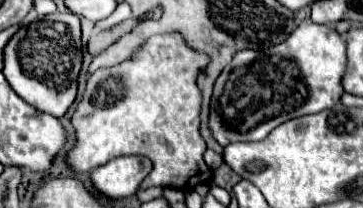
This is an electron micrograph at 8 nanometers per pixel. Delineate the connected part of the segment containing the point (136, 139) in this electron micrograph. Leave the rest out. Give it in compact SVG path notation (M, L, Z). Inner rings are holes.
M163 34L163 36L149 38L147 44L135 54L135 58L113 68L97 70L87 80L81 102L71 116L71 124L75 128L75 144L65 154L67 166L83 174L103 166L105 162L117 156L135 154L135 156L145 156L153 162L153 170L141 182L141 188L173 186L181 190L191 190L197 184L201 184L199 176L201 172L207 170L207 164L203 162L203 152L207 146L199 134L201 92L195 80L199 70L207 66L207 62L209 58L201 52L191 50L181 38L181 34Z

